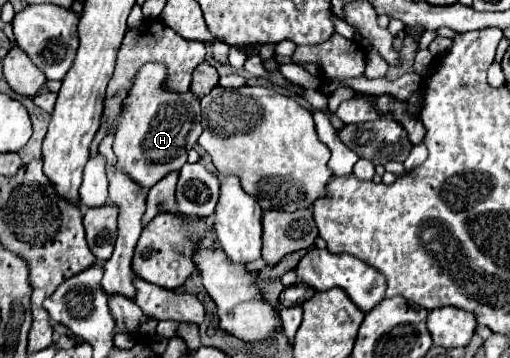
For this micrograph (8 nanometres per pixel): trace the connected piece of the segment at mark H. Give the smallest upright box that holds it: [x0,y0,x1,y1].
[114,63,202,187]

